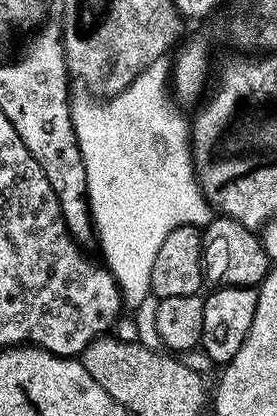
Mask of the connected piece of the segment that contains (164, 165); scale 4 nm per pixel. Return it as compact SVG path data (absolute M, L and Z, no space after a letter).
M167 58L154 61L154 65L138 73L138 77L134 77L122 93L104 98L79 94L73 94L70 99L72 125L86 173L88 208L92 211L94 235L98 243L100 239L100 251L104 254L102 262L120 287L123 306L135 309L147 295L152 294L150 269L154 269L154 257L158 257L162 241L166 241L166 237L182 225L203 228L212 222L214 212L196 181L190 127L170 90L170 63Z

